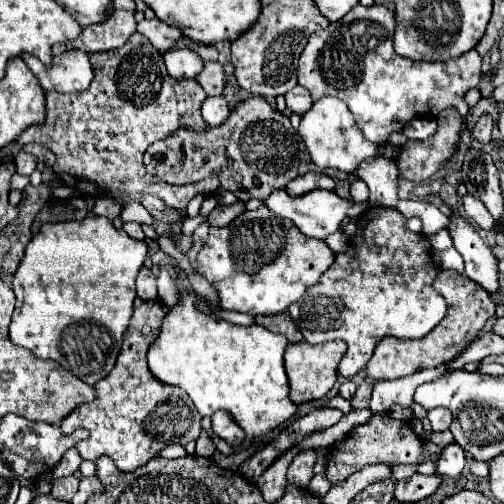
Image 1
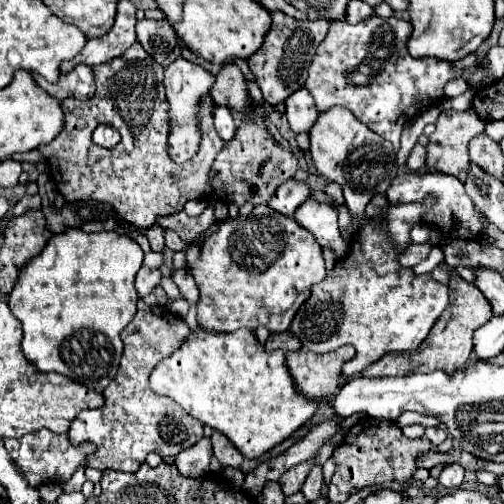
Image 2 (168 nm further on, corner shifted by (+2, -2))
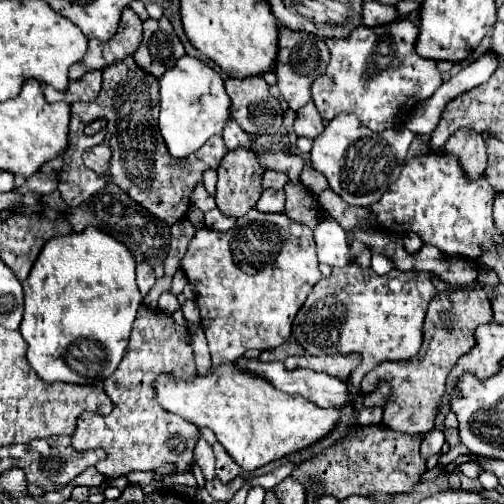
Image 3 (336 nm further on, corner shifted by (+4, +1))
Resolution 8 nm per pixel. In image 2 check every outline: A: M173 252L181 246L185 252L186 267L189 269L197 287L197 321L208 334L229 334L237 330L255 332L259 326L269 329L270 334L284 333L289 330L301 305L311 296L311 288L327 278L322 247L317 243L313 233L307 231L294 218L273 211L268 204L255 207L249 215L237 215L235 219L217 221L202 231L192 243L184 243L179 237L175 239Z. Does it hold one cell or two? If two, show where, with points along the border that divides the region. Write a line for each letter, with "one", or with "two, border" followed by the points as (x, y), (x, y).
A: one

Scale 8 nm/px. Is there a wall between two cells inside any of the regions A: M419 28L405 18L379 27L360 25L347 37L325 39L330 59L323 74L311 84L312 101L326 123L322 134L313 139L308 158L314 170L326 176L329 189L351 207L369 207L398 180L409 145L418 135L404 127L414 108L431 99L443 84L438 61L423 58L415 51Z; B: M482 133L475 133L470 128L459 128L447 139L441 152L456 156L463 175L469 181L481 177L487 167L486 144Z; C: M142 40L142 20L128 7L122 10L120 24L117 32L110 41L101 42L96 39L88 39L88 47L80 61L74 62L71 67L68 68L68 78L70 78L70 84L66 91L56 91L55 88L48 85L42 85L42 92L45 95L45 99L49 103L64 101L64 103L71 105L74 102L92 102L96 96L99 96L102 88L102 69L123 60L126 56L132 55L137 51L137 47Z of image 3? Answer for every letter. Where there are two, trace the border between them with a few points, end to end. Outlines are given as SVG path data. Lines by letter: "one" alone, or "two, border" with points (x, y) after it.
A: two, border (325, 122), (341, 111), (346, 111), (372, 131), (379, 132), (390, 127), (403, 126)
B: one
C: two, border (101, 69), (92, 68), (70, 81)

